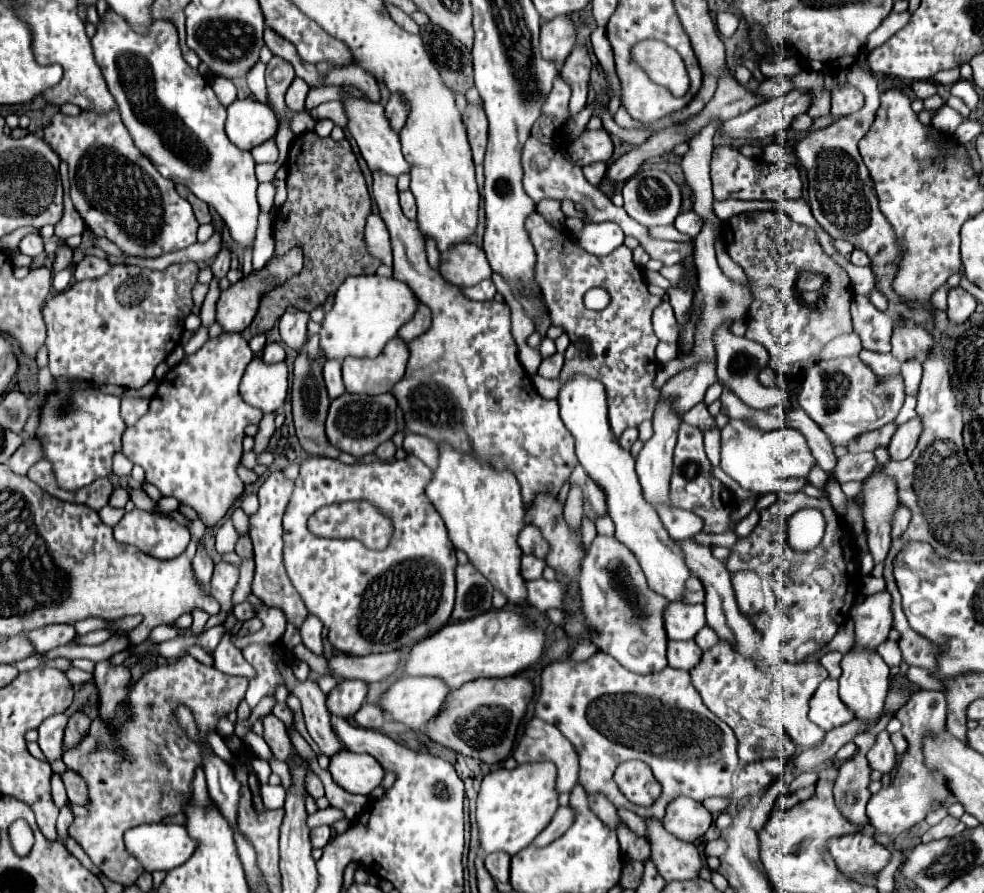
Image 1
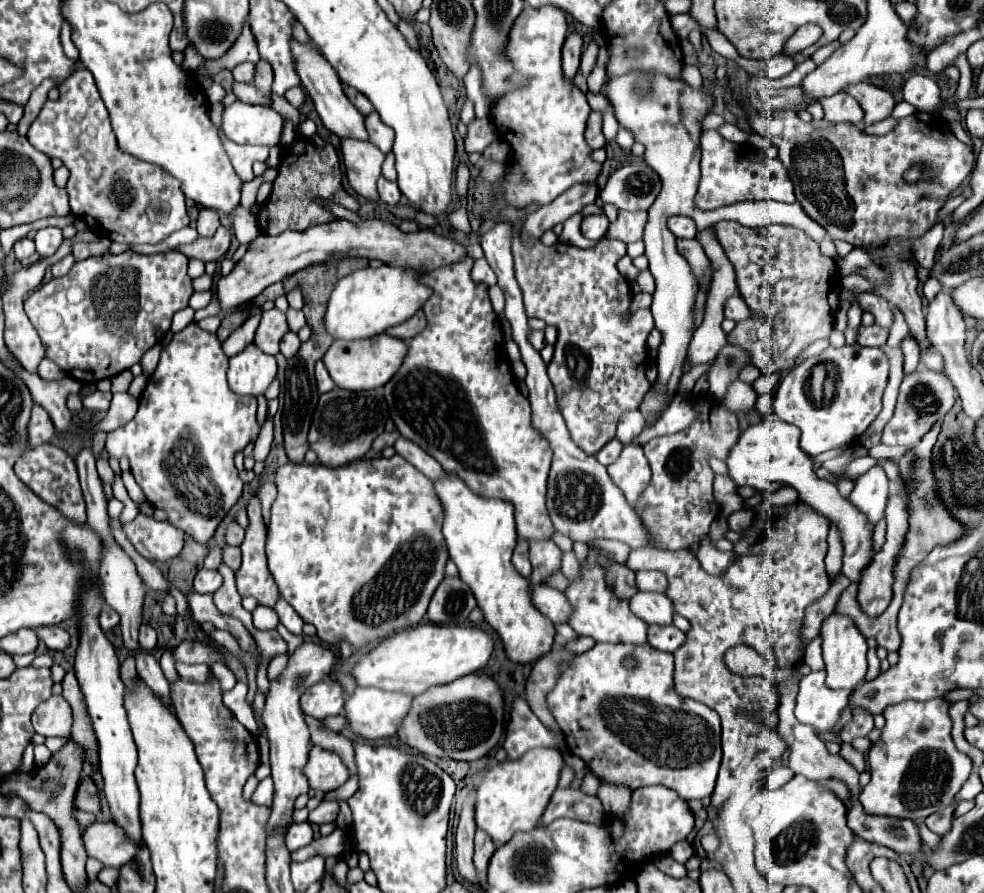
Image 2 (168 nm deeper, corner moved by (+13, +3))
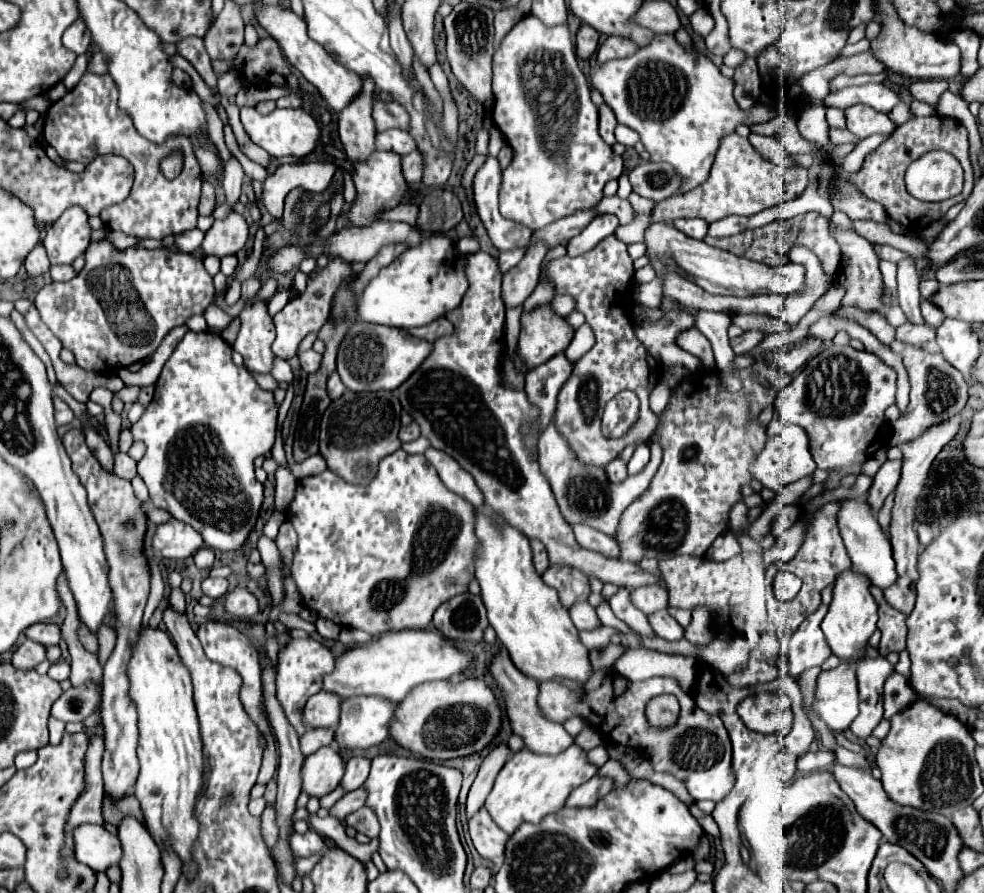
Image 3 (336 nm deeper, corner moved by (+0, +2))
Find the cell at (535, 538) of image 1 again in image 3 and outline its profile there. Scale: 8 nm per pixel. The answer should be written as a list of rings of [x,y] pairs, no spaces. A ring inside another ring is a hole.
[[[550,565],[542,575],[542,581],[546,581],[548,587],[554,587],[558,591],[564,607],[570,607],[570,603],[576,601],[584,601],[590,593],[588,577],[568,565]]]

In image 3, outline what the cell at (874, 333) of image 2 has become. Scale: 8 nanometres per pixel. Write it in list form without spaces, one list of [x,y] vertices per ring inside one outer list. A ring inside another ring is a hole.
[[[904,323],[896,329],[896,341],[910,345],[924,345],[934,339],[934,329],[930,325],[912,325]]]

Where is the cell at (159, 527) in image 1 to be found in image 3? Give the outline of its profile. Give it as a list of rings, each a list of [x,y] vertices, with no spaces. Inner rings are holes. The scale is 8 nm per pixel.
[[[170,519],[168,523],[158,525],[154,533],[154,541],[152,541],[154,551],[166,559],[192,557],[202,545],[204,545],[202,535],[198,535],[194,527],[178,519]]]

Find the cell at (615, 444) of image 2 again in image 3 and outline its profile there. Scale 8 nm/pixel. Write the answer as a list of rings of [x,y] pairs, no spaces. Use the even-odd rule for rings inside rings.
[[[616,457],[612,463],[608,463],[606,467],[604,467],[604,471],[606,471],[606,475],[610,477],[610,479],[614,479],[614,481],[620,481],[620,479],[626,479],[626,463],[622,461],[622,457]]]

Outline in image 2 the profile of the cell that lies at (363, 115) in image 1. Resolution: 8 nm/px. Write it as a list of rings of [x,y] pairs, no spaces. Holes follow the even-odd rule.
[[[291,38],[291,50],[293,50],[293,60],[295,60],[295,70],[301,78],[301,86],[307,90],[309,98],[315,104],[315,110],[323,122],[323,126],[331,132],[335,132],[339,138],[357,138],[357,140],[367,140],[367,130],[365,130],[365,118],[357,112],[357,108],[349,102],[349,98],[343,92],[341,80],[335,74],[333,66],[309,44],[301,44],[295,38]]]

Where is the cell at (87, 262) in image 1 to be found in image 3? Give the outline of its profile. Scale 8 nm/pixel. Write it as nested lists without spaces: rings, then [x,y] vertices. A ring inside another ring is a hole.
[[[54,265],[50,267],[50,275],[52,275],[52,281],[70,281],[76,271],[72,265]]]

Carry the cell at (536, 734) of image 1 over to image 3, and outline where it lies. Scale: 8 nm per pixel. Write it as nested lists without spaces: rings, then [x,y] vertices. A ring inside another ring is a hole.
[[[502,651],[490,665],[492,677],[498,681],[498,685],[504,689],[504,699],[508,707],[508,717],[512,723],[512,731],[524,739],[524,745],[534,753],[560,753],[574,745],[574,737],[564,729],[564,725],[554,723],[544,717],[544,713],[538,707],[538,681],[532,677],[526,677],[516,669],[516,665],[510,661],[508,653]]]

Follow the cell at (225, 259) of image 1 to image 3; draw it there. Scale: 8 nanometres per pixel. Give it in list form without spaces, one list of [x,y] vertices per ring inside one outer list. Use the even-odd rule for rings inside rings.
[[[232,211],[224,221],[214,221],[202,241],[204,255],[234,255],[244,249],[248,241],[248,225],[242,215]]]

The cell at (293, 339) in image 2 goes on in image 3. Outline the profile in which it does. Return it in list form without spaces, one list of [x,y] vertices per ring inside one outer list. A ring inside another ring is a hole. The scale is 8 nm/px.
[[[308,349],[308,351],[300,351],[300,353],[298,353],[298,359],[300,359],[300,365],[302,365],[302,369],[304,369],[306,373],[314,373],[314,371],[318,371],[318,367],[320,367],[322,355],[318,355],[314,349]]]

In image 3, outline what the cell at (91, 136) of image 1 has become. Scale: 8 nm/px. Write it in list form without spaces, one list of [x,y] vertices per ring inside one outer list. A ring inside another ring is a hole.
[[[84,73],[82,79],[78,81],[78,85],[68,91],[60,101],[56,101],[54,105],[48,107],[46,111],[46,119],[44,119],[44,141],[48,145],[52,145],[58,155],[66,161],[80,161],[84,165],[92,163],[98,155],[120,155],[124,159],[128,159],[136,171],[134,177],[134,185],[132,191],[128,195],[128,199],[124,199],[122,203],[116,203],[112,207],[106,207],[100,213],[100,219],[104,223],[106,229],[112,231],[122,231],[130,237],[136,239],[164,239],[168,235],[178,235],[190,229],[196,229],[196,219],[198,219],[198,199],[200,199],[200,185],[202,185],[202,175],[198,171],[198,161],[194,159],[194,153],[190,151],[190,141],[186,137],[182,139],[170,139],[170,143],[164,143],[162,147],[154,147],[154,143],[142,139],[136,131],[134,125],[130,123],[130,117],[118,109],[118,89],[114,87],[114,81],[110,81],[108,75],[92,75],[92,73]],[[172,153],[182,153],[182,171],[176,179],[166,179],[160,171],[160,163],[164,157],[172,155]]]

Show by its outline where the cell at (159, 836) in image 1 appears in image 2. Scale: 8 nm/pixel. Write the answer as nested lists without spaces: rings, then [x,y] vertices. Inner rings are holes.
[[[95,822],[83,830],[83,848],[103,866],[119,868],[137,854],[137,844],[113,822]]]

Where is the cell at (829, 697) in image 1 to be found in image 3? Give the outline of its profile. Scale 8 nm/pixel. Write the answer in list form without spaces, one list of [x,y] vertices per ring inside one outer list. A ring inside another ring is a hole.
[[[840,663],[836,669],[822,671],[816,681],[812,707],[830,731],[846,733],[860,713],[856,669]]]

